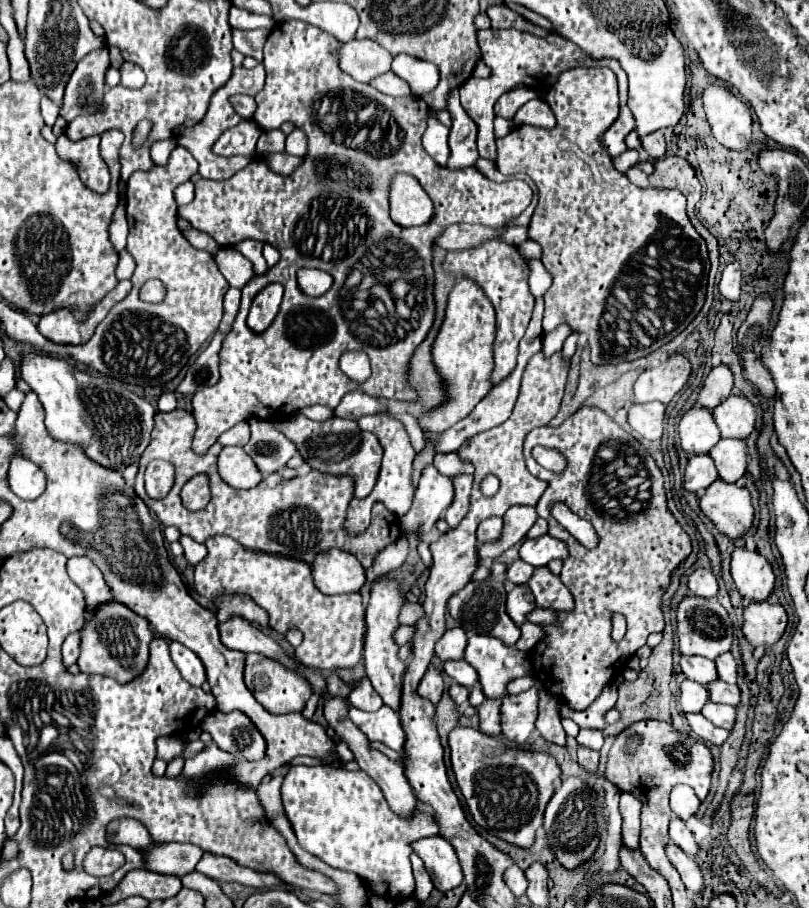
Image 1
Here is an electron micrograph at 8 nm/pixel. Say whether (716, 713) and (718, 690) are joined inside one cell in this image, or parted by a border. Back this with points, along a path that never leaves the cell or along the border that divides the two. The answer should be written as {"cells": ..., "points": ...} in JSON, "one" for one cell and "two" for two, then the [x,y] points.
{"cells":"two","points":[[710,701],[715,702],[716,704],[729,704],[737,707]]}

